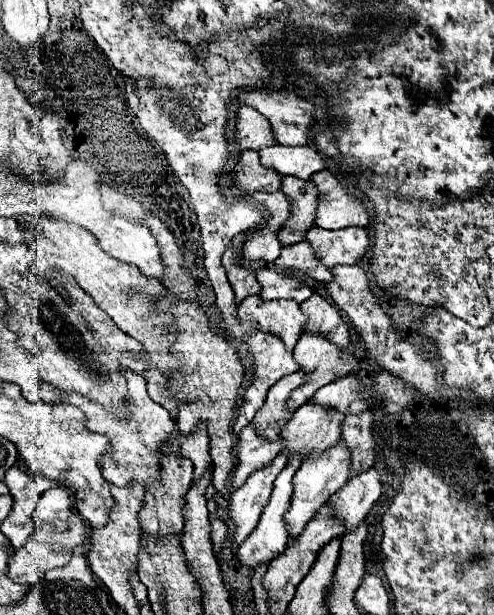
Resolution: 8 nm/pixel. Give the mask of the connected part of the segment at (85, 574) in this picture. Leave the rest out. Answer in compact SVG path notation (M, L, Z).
M72 554L70 562L64 568L52 568L46 572L48 580L58 580L58 578L70 578L70 580L80 580L86 586L96 586L92 570L88 566L88 560L84 554Z

